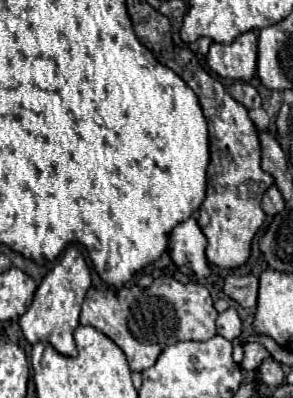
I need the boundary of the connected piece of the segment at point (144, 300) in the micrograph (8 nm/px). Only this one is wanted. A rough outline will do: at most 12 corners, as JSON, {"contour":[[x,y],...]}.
{"contour":[[157,278],[91,288],[81,324],[135,372],[161,350],[217,334],[203,284]]}

